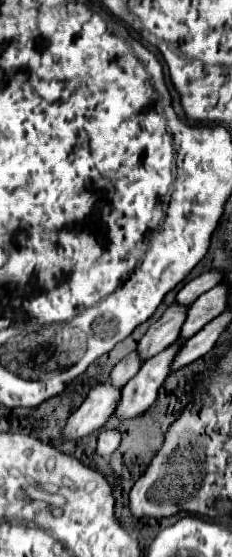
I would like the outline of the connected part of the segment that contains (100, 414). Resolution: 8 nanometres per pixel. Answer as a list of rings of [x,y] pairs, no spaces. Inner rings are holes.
[[[111,381],[95,385],[83,405],[69,417],[63,433],[65,439],[81,439],[93,431],[103,429],[111,413],[115,411],[121,397],[121,389],[117,389]]]

